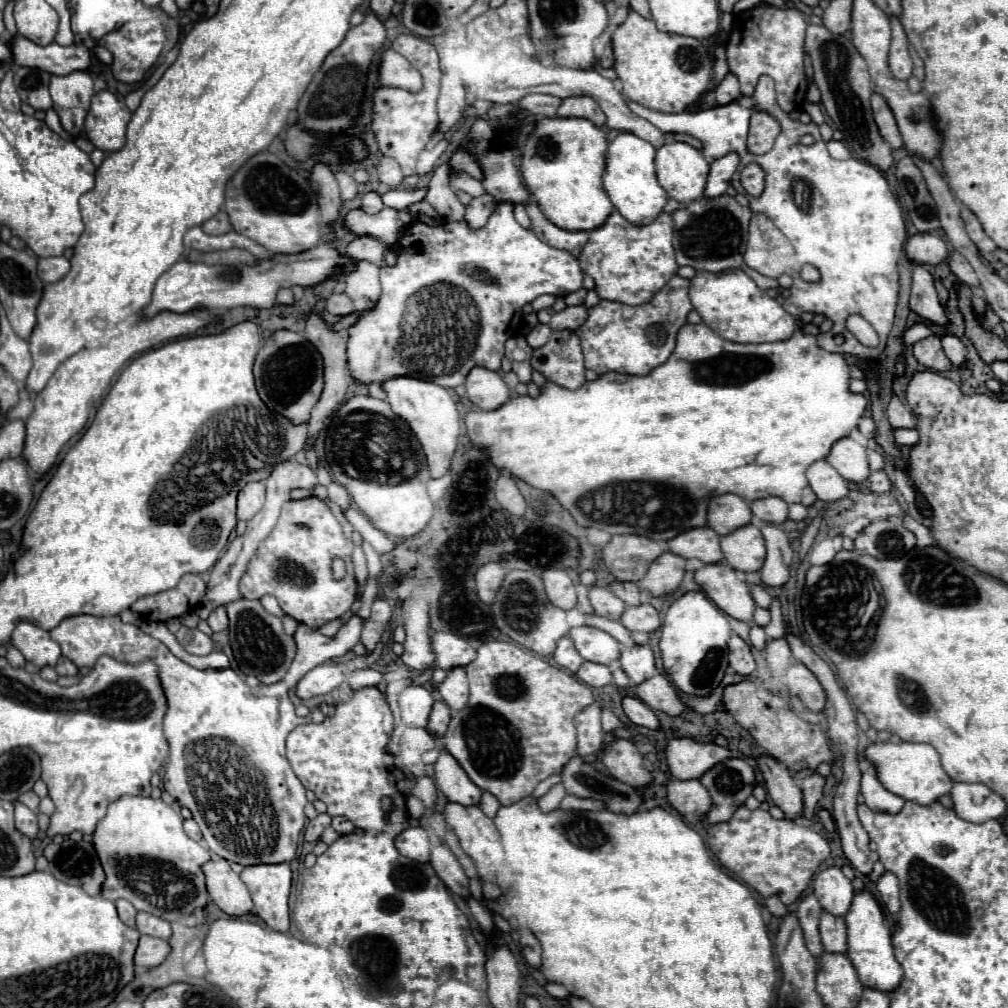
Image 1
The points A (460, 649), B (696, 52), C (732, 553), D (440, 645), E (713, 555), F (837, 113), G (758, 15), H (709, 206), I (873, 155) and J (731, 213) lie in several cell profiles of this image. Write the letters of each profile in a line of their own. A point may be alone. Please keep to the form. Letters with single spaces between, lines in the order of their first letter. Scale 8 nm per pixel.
A D
B
C
E
F I
G
H J

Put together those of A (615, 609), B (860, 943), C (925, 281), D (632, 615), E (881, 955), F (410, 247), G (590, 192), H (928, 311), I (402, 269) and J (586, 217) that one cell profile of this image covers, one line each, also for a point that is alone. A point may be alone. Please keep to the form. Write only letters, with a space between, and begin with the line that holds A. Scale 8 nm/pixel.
A
B E
C H
D
F I
G J

